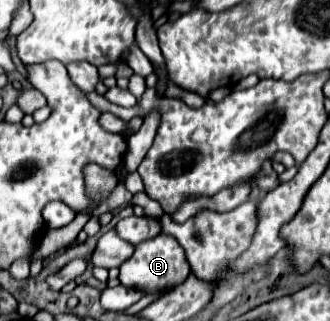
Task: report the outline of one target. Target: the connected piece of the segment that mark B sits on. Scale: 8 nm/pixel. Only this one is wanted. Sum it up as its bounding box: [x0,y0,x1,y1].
[119,235,189,293]

